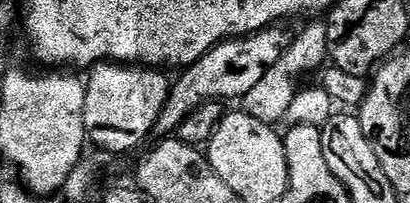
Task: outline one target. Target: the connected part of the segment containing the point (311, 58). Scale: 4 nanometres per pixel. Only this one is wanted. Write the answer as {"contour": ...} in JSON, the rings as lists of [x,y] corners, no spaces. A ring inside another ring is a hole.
{"contour":[[[322,19],[313,21],[316,22],[302,30],[297,37],[295,34],[295,37],[289,42],[288,49],[274,67],[266,71],[261,82],[242,98],[243,112],[270,126],[278,125],[278,122],[282,123],[285,120],[288,109],[300,90],[300,83],[297,79],[301,77],[302,73],[321,70],[329,60],[327,22]]]}

